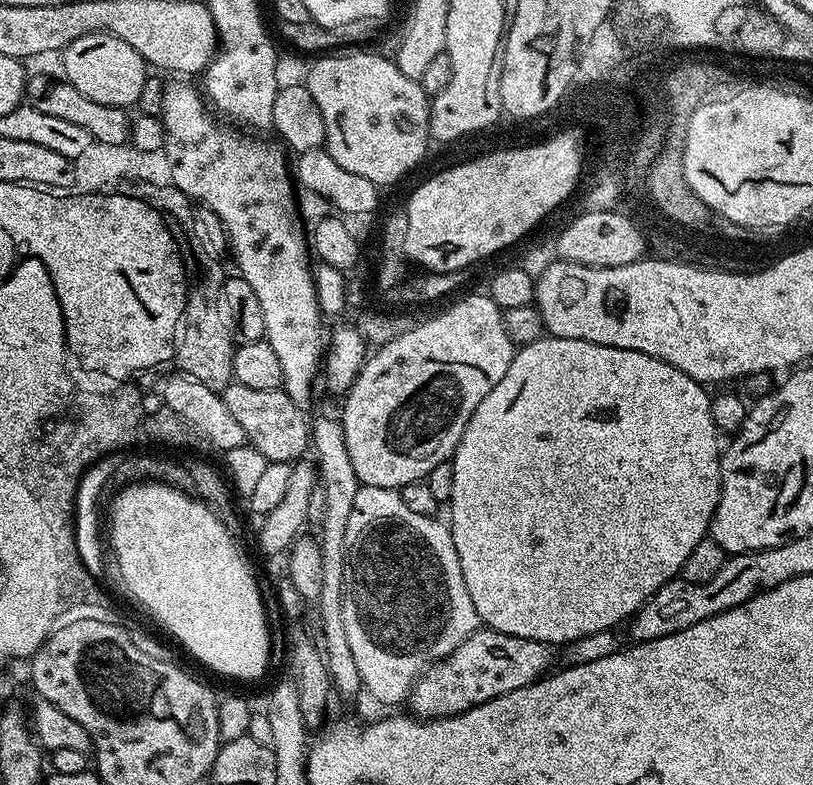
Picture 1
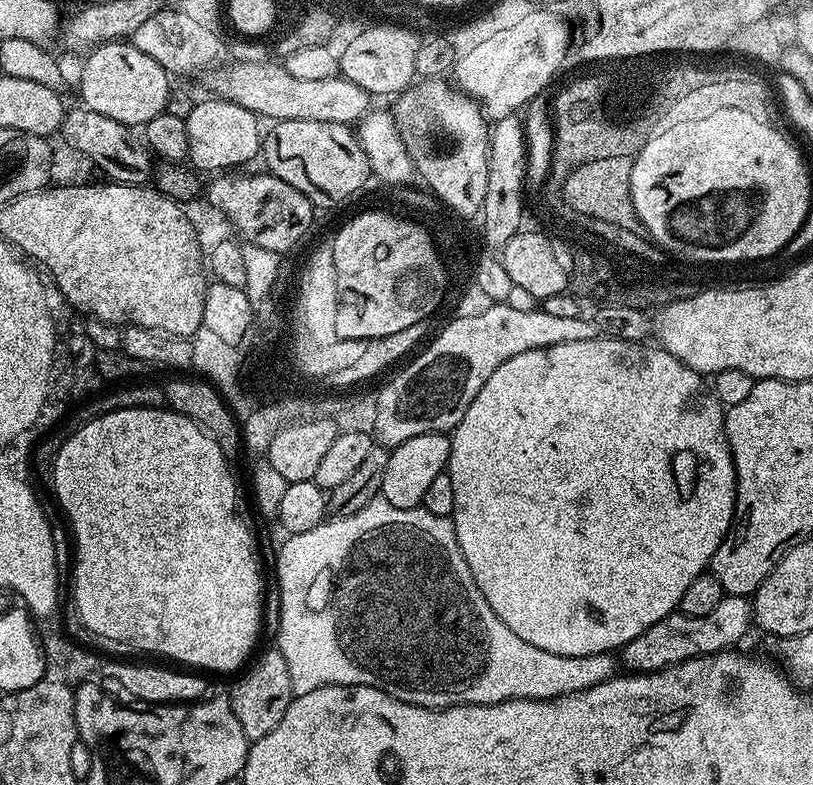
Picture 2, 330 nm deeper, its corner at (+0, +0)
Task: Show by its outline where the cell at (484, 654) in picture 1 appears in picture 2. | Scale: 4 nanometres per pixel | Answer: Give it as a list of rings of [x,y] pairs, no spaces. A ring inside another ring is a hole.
[[[725,594],[722,602],[710,610],[710,614],[687,616],[682,611],[671,612],[662,622],[654,622],[650,630],[642,630],[638,638],[634,638],[619,649],[618,660],[624,664],[629,673],[660,672],[673,664],[680,664],[690,658],[709,656],[719,652],[735,649],[736,644],[753,627],[752,602],[747,596],[729,596]]]

